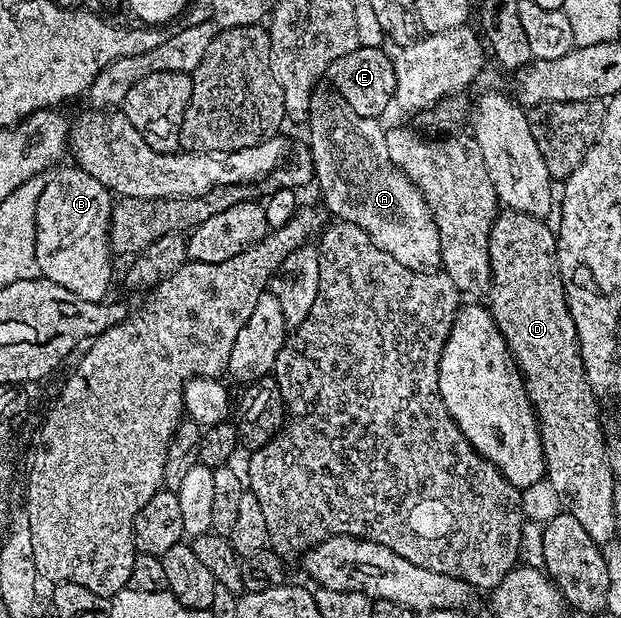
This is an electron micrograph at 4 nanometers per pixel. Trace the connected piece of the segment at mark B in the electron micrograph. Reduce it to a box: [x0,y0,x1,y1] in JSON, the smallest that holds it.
[37,166,114,302]

